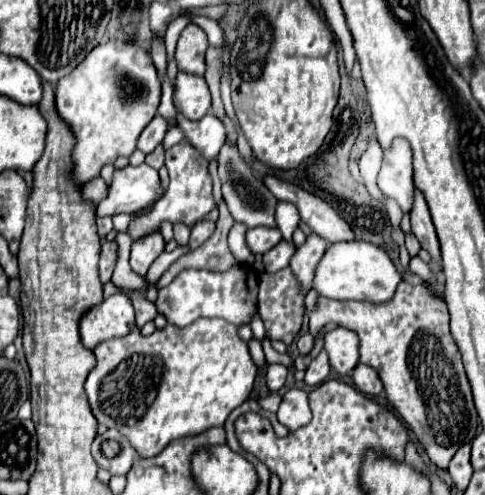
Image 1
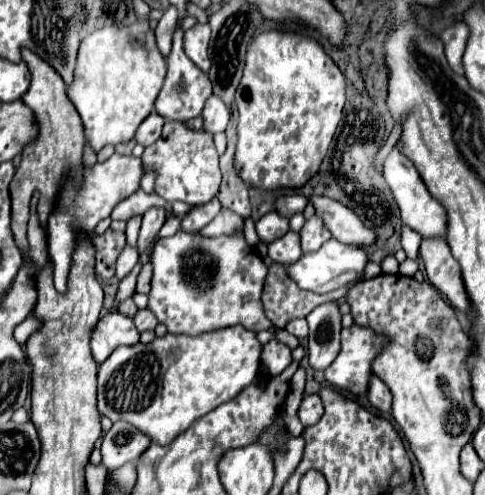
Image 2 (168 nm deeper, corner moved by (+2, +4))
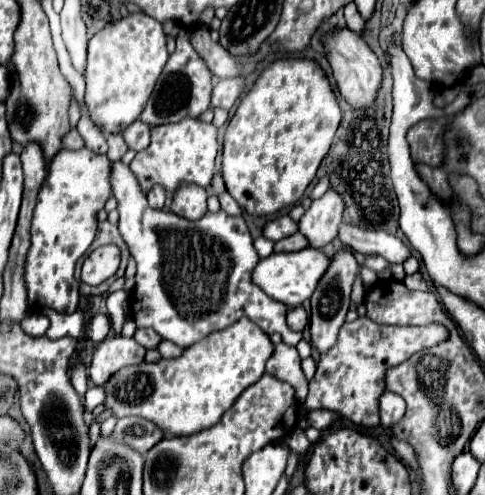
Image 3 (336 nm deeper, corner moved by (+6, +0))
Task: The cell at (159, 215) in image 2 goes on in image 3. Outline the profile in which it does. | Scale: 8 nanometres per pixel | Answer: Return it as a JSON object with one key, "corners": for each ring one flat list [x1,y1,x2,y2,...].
{"corners":[[153,187,149,193,147,193,147,199,149,199,149,205,155,207,155,209,161,209,165,199,167,199,167,191,165,187]]}

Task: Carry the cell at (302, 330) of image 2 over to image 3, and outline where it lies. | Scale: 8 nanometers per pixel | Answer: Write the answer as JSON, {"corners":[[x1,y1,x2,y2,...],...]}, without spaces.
{"corners":[[303,305,299,307,293,307,287,311,287,327,293,329,293,331,303,331,305,325,309,323,309,315,307,315,307,309]]}

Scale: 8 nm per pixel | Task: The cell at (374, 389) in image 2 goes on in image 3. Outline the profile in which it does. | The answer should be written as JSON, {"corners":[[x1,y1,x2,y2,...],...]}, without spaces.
{"corners":[[385,391,381,395,381,425,391,429,395,423,401,421,401,417,405,415,405,409,407,409,407,405,397,393]]}

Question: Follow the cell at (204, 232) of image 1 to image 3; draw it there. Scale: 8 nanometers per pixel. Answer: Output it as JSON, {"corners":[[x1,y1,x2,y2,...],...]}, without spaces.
{"corners":[[181,183,181,187,173,193,171,211,185,219,199,219,207,211,207,191,193,183]]}

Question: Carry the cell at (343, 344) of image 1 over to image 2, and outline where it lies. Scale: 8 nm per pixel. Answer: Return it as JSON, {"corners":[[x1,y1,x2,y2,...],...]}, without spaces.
{"corners":[[355,327,341,331,341,351,325,371,329,385,335,389,347,389,351,393,365,393,365,385,371,379,371,361,381,349,383,339,367,327]]}

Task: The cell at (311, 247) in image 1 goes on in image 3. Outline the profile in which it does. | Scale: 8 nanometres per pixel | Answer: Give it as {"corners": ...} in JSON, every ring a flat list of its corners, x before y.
{"corners":[[329,189,321,199,313,201,311,207,299,221,299,231,309,239,311,247,321,249,337,237,343,221,345,201,337,189]]}

